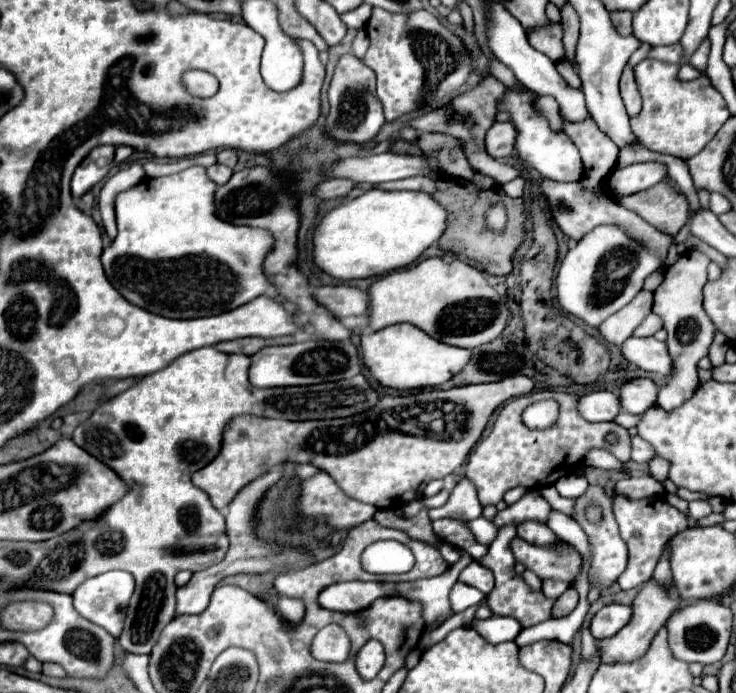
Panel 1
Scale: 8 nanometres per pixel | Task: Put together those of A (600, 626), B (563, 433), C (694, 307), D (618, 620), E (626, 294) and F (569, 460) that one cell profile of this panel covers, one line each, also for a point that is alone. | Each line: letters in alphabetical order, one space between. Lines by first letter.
A D
B F
C
E

